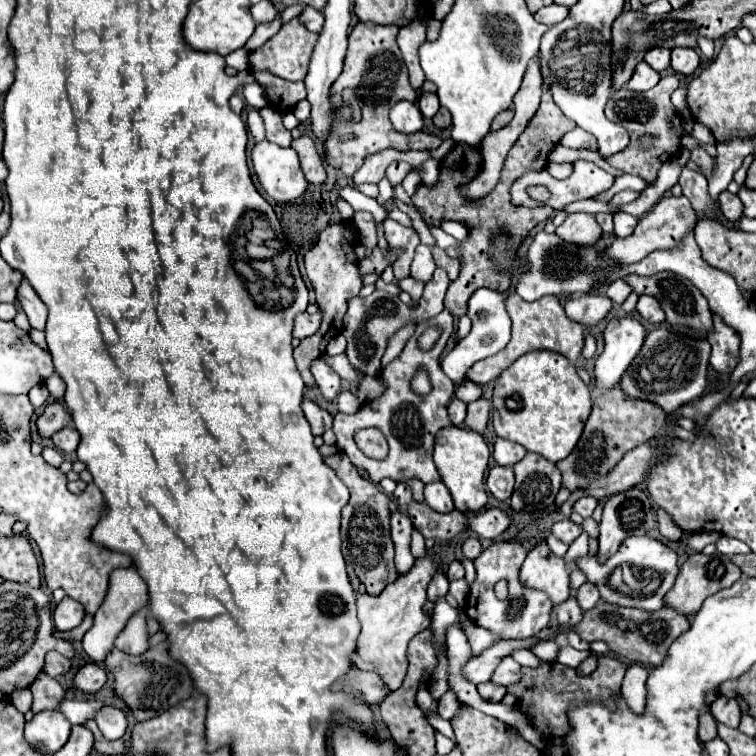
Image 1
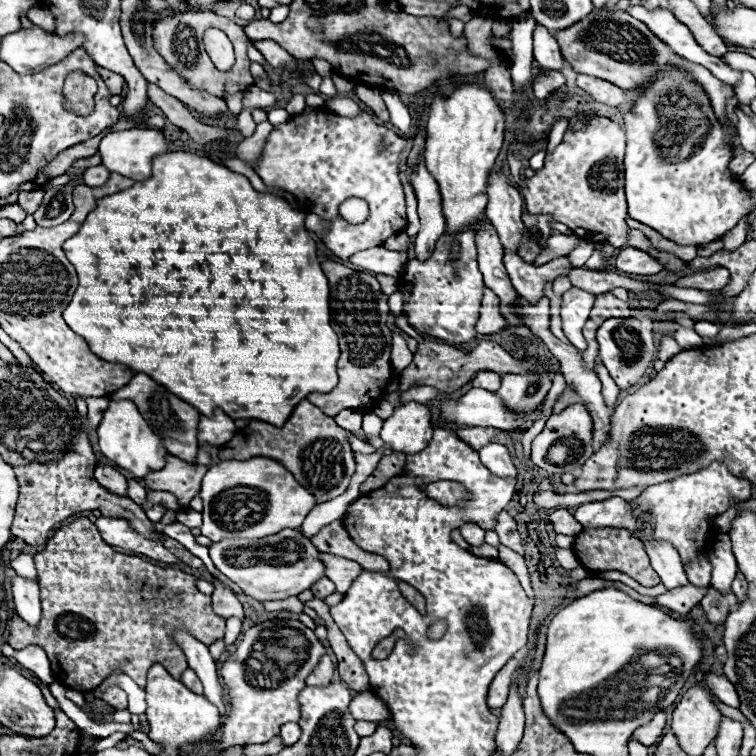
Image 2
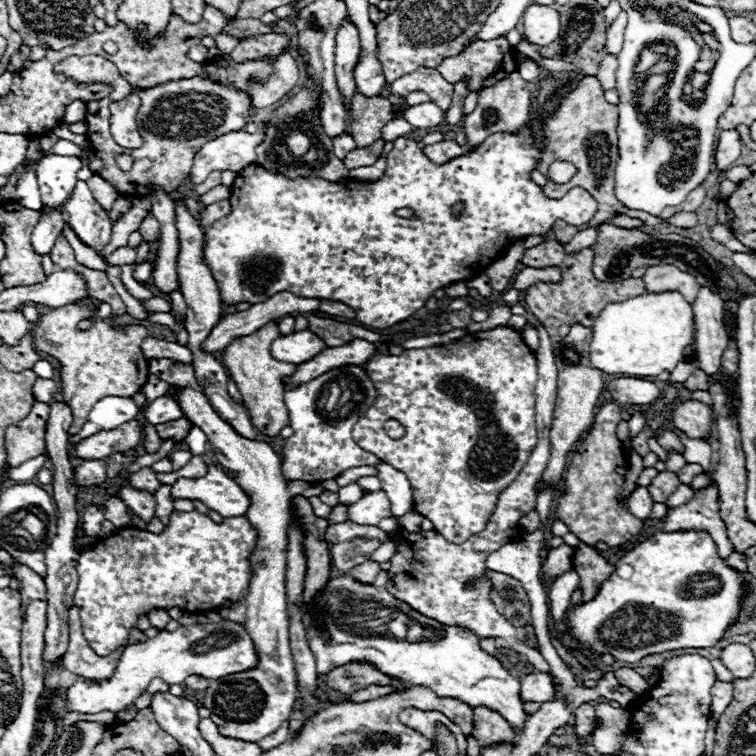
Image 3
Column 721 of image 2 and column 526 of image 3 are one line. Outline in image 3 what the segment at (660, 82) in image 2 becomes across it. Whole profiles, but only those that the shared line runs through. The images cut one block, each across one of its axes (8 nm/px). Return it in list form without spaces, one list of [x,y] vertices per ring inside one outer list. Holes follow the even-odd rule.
[[[532,120],[532,124],[526,124],[516,134],[496,132],[468,154],[456,156],[446,164],[428,160],[414,140],[396,138],[386,160],[386,172],[376,182],[360,182],[354,178],[342,178],[338,182],[320,178],[288,180],[258,164],[250,164],[244,172],[238,172],[232,184],[232,212],[204,232],[204,258],[212,268],[222,302],[256,304],[286,290],[304,298],[344,302],[356,312],[358,322],[372,328],[388,328],[410,318],[434,290],[476,278],[514,240],[544,236],[556,220],[574,226],[586,224],[598,210],[592,194],[582,188],[572,188],[564,198],[552,200],[532,182],[536,160],[542,156],[534,126]],[[456,202],[464,206],[458,218],[452,216]],[[398,208],[410,208],[414,216],[400,218],[394,214]]]

